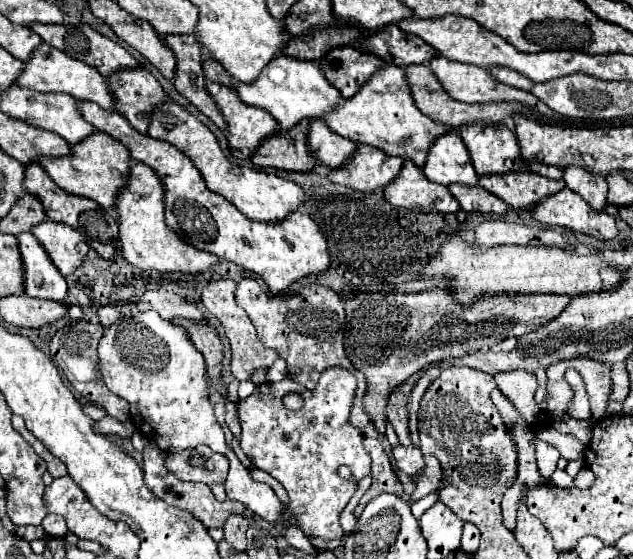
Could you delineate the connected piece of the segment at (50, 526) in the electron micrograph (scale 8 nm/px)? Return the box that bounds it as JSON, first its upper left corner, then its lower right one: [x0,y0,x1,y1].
[41,515,67,537]

